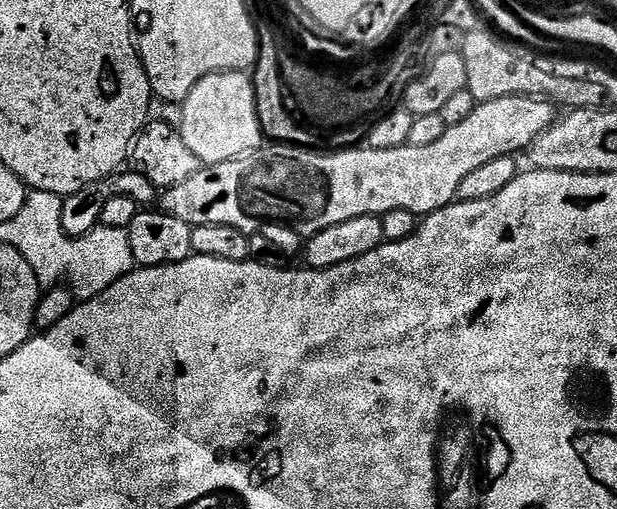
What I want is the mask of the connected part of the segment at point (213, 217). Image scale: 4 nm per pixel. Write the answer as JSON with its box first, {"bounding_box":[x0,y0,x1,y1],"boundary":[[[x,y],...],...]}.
{"bounding_box":[158,97,558,231],"boundary":[[[503,97],[482,101],[462,123],[450,125],[442,139],[426,147],[406,144],[393,149],[349,147],[339,151],[317,151],[299,145],[268,143],[247,157],[235,157],[217,165],[204,165],[182,183],[165,188],[158,205],[163,212],[174,215],[174,219],[182,219],[193,227],[229,225],[242,230],[249,228],[248,217],[281,221],[292,229],[315,231],[334,227],[334,223],[346,223],[346,219],[380,217],[386,211],[399,209],[427,215],[452,204],[462,179],[466,179],[466,175],[478,167],[490,163],[490,159],[520,155],[523,149],[524,152],[531,150],[538,135],[542,135],[558,119],[556,109],[553,102],[543,97]]]}

